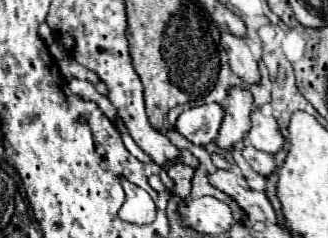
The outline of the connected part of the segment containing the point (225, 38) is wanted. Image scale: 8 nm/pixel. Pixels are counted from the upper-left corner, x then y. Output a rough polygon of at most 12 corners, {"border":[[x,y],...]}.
{"border":[[222,34],[230,68],[248,84],[260,82],[246,38]]}

